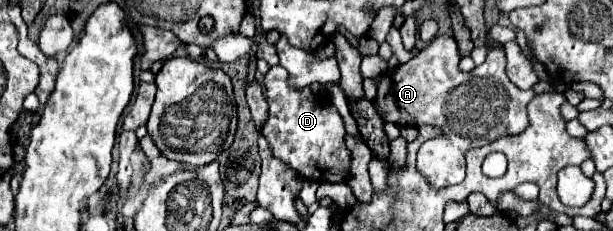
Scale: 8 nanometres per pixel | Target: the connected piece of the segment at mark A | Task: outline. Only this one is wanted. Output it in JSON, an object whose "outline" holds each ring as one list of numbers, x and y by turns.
{"outline":[[436,37,432,43,428,43,414,59,400,65,398,69,384,73,378,83,378,95,374,99,374,107,380,113,384,121,392,121,394,125,436,125,444,133,438,139,430,139,420,147,417,153,417,169,428,179,434,187,446,187,461,183,465,178,466,162,465,153,472,147,488,145,490,141,502,137,502,135,518,135,528,127,528,113,526,105,534,99,534,91,522,91,516,89,516,85,508,79,504,67,506,57,504,51,498,47,488,49,488,57,482,65,478,65,470,73,462,73,459,69,461,60,457,42,452,37]]}

